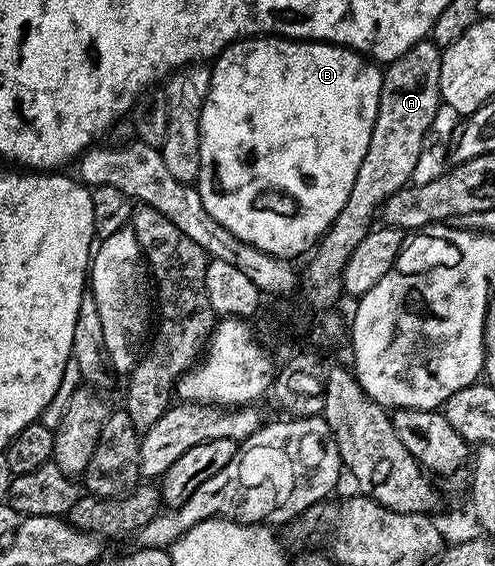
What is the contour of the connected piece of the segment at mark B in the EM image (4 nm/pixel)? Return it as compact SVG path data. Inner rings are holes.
M263 35L244 37L241 41L230 44L225 51L213 58L210 90L200 119L200 171L196 188L204 203L204 211L208 211L208 215L212 215L212 219L216 219L220 227L228 227L228 231L232 231L236 239L252 243L252 247L268 255L295 259L301 253L309 254L319 240L325 237L336 215L340 215L344 203L348 203L352 183L356 183L356 171L360 171L364 155L368 155L368 143L372 139L372 127L376 123L376 111L380 103L382 75L383 70L362 54L325 41L296 41L288 37Z

